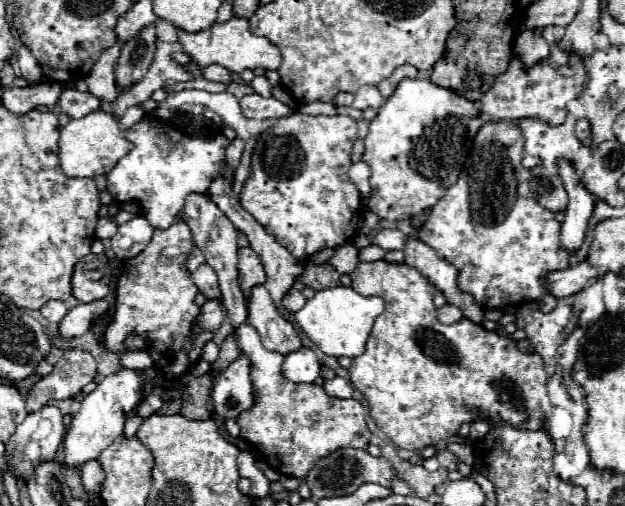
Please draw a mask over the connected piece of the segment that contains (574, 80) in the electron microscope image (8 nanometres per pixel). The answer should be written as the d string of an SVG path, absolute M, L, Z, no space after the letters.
M546 27L540 29L544 39L550 43L552 53L546 61L534 65L532 69L522 69L522 63L518 57L514 57L508 65L508 71L494 81L494 85L482 95L480 99L480 111L494 121L506 119L522 119L522 117L542 117L544 121L550 121L550 125L560 125L566 117L566 103L570 99L576 99L586 81L586 71L584 71L584 61L580 57L570 57L570 53L558 49L558 39L556 39L556 27Z

